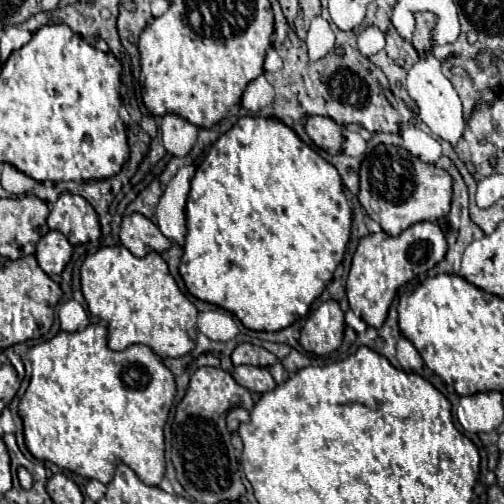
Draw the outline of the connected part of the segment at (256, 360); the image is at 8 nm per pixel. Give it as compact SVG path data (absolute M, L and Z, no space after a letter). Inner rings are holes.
M242 343L234 349L232 353L232 363L234 365L258 365L258 367L270 367L278 359L266 351L264 347L256 347L252 343Z

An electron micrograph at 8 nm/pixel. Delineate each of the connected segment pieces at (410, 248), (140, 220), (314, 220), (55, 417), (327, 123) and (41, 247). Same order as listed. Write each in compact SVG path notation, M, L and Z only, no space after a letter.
M430 221L416 223L402 231L398 237L390 237L384 231L380 231L376 235L360 239L346 281L346 295L354 315L364 319L370 327L382 327L396 291L416 275L426 273L436 263L440 263L440 259L444 259L446 249L448 245L444 233L436 223Z
M132 213L122 219L120 241L136 257L144 257L148 251L162 253L162 251L170 249L170 245L172 245L160 233L160 229L148 217L144 217L140 213Z
M240 117L236 125L224 133L210 149L202 165L196 169L190 193L186 201L186 219L188 219L188 231L186 231L186 245L184 255L180 261L180 275L186 283L186 289L200 301L214 303L230 313L234 313L244 327L254 331L280 331L288 325L292 325L298 317L304 317L310 311L310 305L320 297L320 293L326 289L326 285L332 281L334 269L342 263L346 243L350 239L350 227L352 227L352 209L344 195L342 179L334 165L330 165L326 159L322 159L310 145L306 145L288 125L284 125L278 119L270 117Z
M92 323L82 331L76 333L68 333L68 331L60 331L56 337L52 337L50 341L38 343L28 349L28 358L32 363L32 374L30 383L26 393L22 395L20 403L18 403L18 415L22 419L24 443L26 449L40 461L50 461L56 463L62 469L68 469L76 475L82 475L86 479L96 479L100 483L110 483L114 475L114 461L116 463L124 463L130 469L136 471L136 475L146 483L146 485L160 485L162 477L164 477L164 423L168 419L170 407L174 403L174 395L176 395L176 383L174 383L174 375L164 367L162 359L146 345L130 345L124 351L112 351L108 347L108 339L106 339L108 331L102 323Z
M308 117L306 119L306 133L310 135L310 139L324 151L336 155L342 151L342 125L336 123L334 119L328 117Z
M48 231L36 245L36 259L48 275L60 275L70 257L72 245L60 231Z

